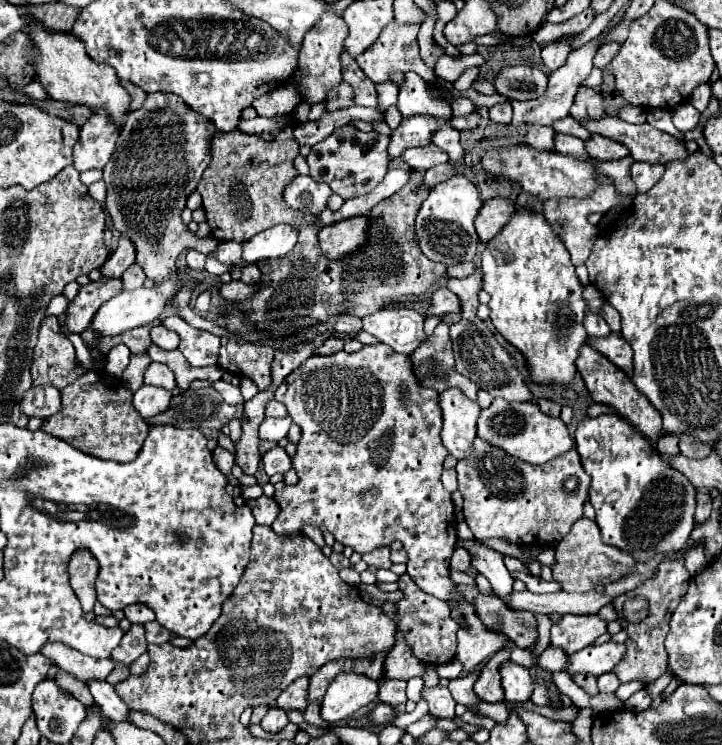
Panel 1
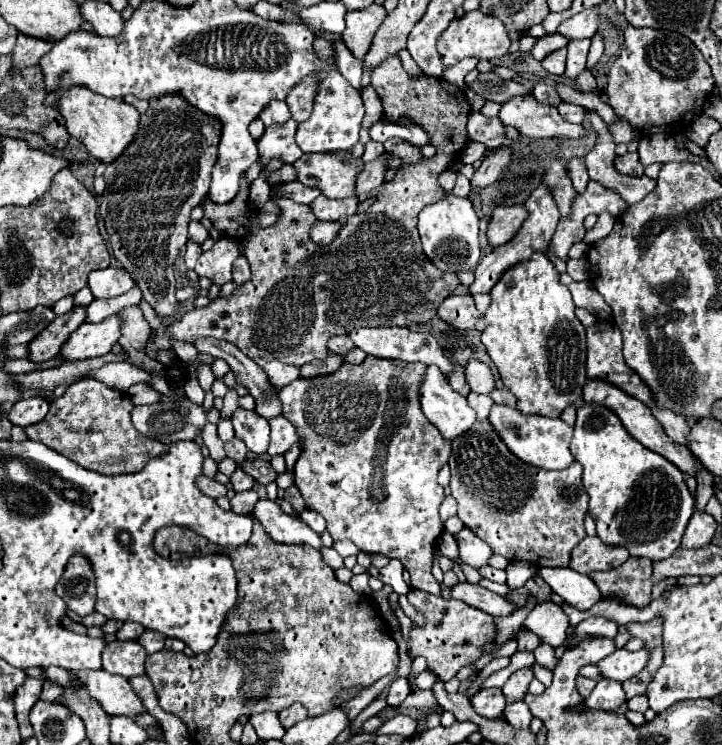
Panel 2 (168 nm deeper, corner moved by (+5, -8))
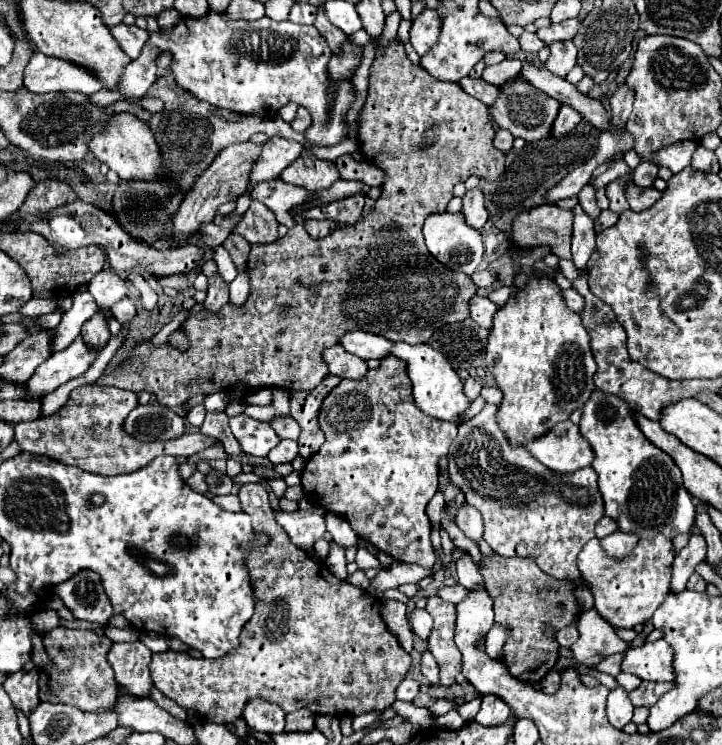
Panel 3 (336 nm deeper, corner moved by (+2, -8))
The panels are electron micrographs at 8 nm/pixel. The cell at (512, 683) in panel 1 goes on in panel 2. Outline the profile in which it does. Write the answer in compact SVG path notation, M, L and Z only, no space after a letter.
M515 701L505 707L505 719L515 729L527 729L531 725L533 715L527 709L527 705L523 705L523 701Z

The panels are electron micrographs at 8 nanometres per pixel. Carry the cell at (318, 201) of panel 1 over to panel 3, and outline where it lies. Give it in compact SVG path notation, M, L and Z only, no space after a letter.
M280 179L258 183L252 191L252 199L258 199L268 209L272 209L277 221L288 229L296 224L296 220L288 220L288 211L294 205L300 205L302 201L306 201L306 197L310 197L310 195L314 197L314 193L310 193L308 189L298 189L296 185L284 183Z

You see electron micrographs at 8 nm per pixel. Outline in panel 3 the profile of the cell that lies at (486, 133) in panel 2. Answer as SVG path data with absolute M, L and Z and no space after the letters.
M498 129L494 135L494 147L502 153L508 153L512 149L512 141L514 141L514 137L510 133L506 133L504 129Z

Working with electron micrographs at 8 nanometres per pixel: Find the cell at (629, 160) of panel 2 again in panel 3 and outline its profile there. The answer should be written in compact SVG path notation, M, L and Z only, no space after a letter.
M640 161L640 165L632 171L632 181L640 187L650 187L654 183L658 175L658 167L654 163L648 163L648 161Z

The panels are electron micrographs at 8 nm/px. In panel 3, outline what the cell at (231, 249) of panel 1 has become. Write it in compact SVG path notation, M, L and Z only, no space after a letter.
M220 273L208 277L208 297L204 301L204 307L216 313L226 305L226 301L228 301L228 283L222 279Z

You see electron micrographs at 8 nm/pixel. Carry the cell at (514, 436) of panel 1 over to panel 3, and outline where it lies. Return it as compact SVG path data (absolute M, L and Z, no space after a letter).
M562 421L556 429L528 441L524 447L532 457L556 473L570 473L588 467L594 459L588 441L582 441L578 425L572 421Z

